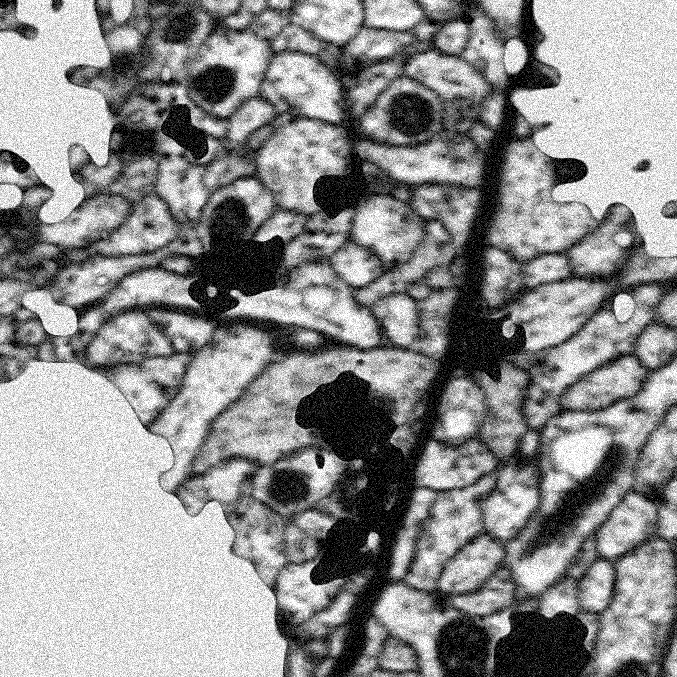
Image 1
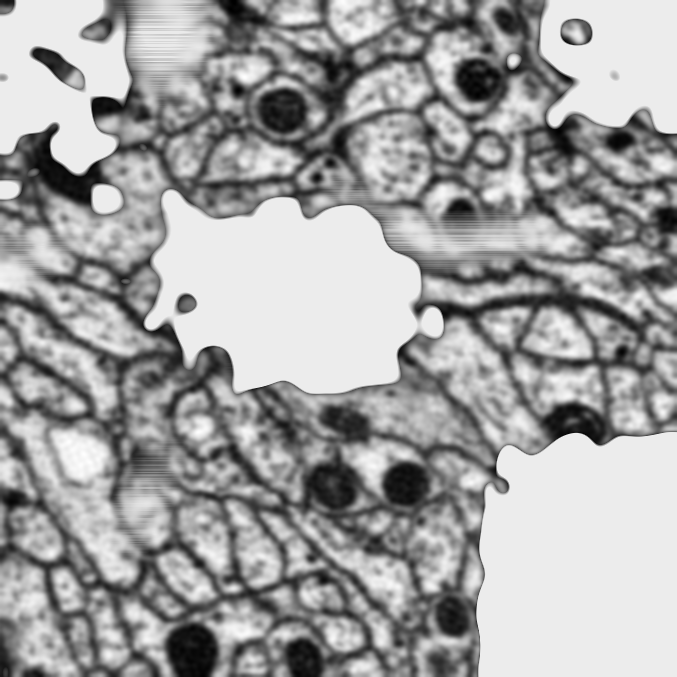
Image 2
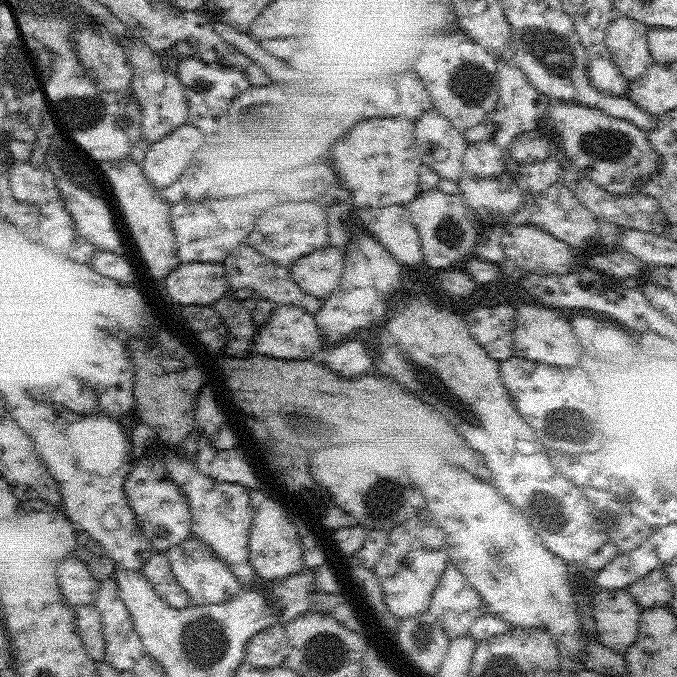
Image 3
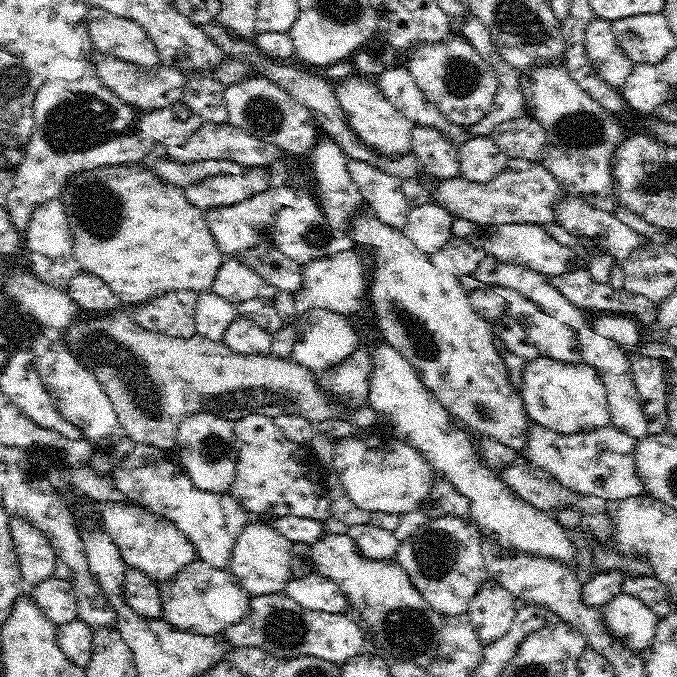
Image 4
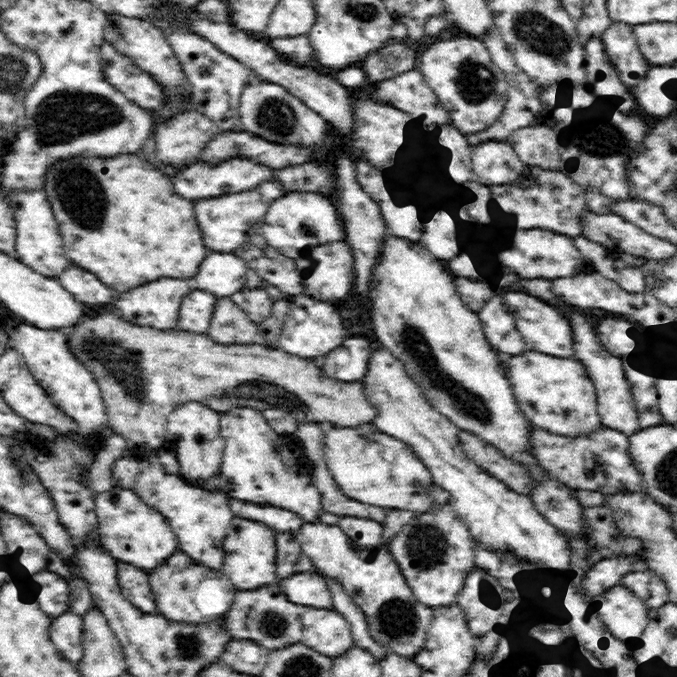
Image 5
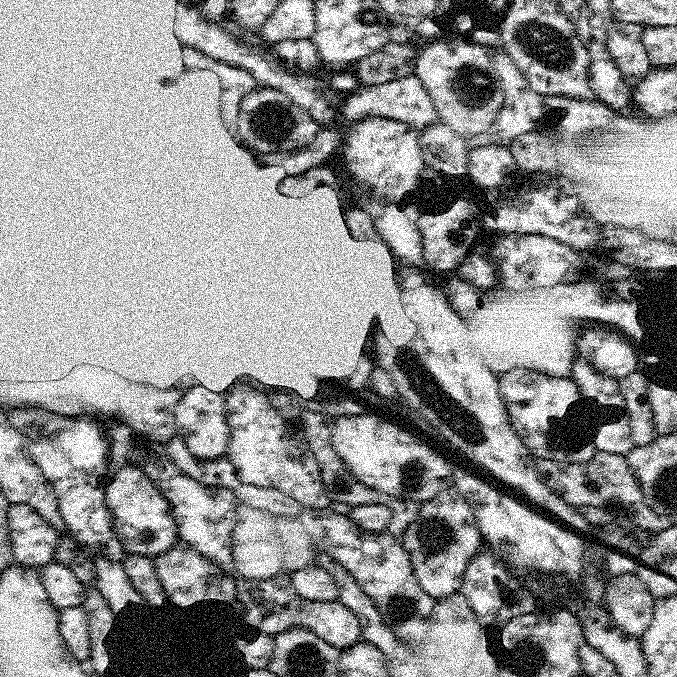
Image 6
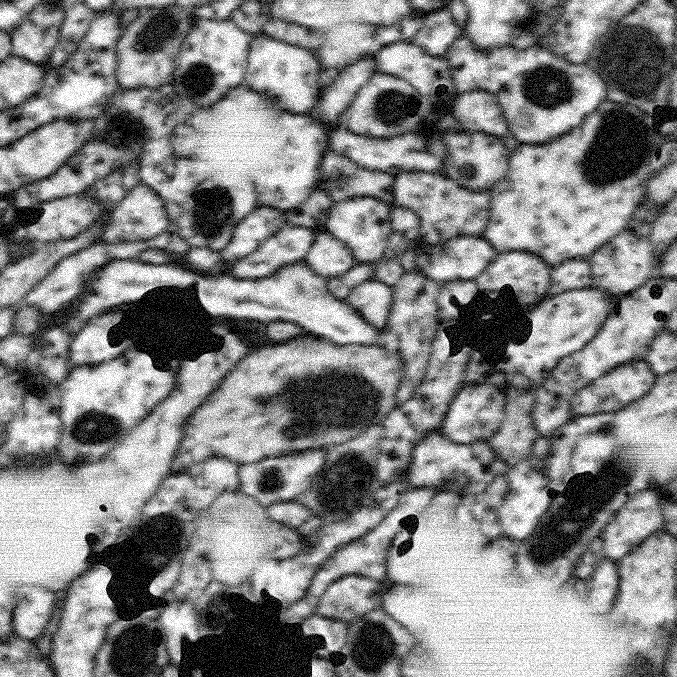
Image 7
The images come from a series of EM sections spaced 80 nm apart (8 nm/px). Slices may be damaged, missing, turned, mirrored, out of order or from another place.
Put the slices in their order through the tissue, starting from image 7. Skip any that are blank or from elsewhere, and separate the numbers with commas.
7, 1, 2, 3, 6, 5, 4

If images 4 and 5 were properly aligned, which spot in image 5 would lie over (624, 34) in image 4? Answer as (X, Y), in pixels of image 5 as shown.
(637, 40)

